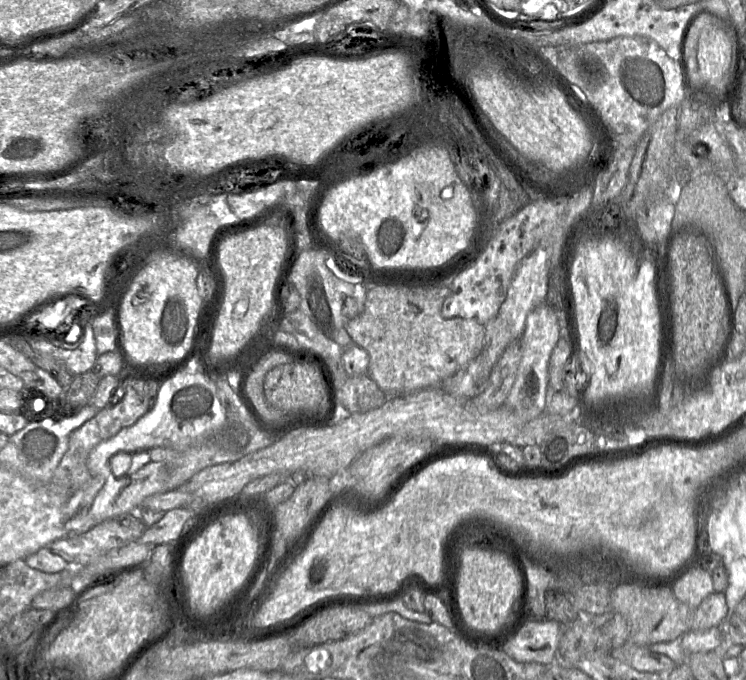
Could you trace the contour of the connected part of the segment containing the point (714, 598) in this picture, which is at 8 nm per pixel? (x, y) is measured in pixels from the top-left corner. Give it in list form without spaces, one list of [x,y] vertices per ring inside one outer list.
[[[714,591],[694,610],[690,629],[706,630],[721,626],[728,616],[729,608],[725,593]]]

